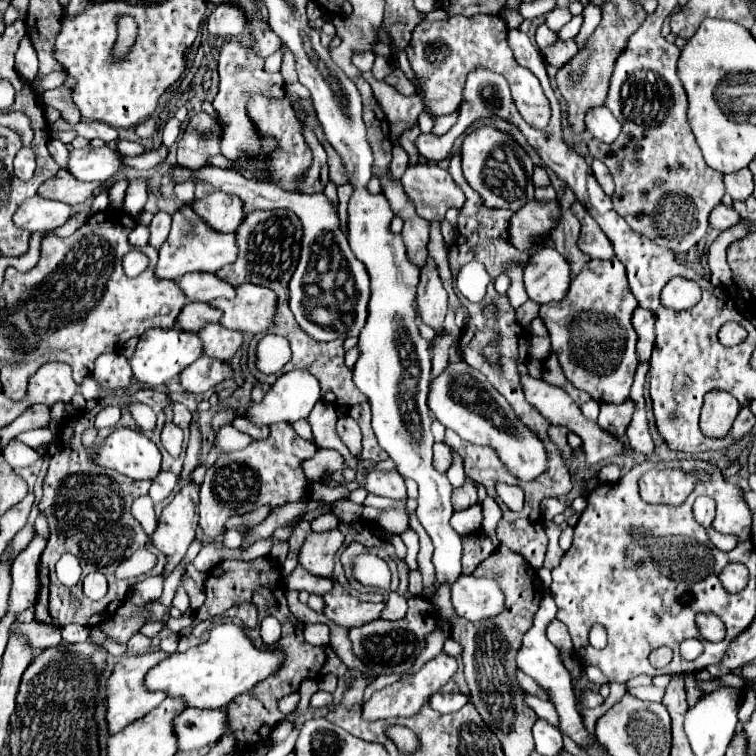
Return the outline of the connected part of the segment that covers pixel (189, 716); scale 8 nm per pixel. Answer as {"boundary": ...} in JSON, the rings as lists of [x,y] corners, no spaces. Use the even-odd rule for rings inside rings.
{"boundary":[[[184,709],[174,719],[178,751],[192,751],[216,743],[226,731],[224,709]]]}

